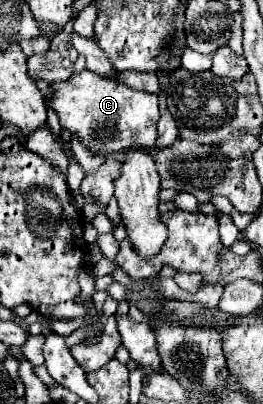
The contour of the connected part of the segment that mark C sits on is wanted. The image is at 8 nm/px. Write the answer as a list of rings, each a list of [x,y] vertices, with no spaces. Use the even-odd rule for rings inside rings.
[[[91,70],[73,74],[67,82],[53,82],[51,86],[57,90],[57,94],[49,102],[55,108],[61,126],[69,132],[77,132],[91,152],[107,154],[137,144],[143,148],[151,148],[155,144],[159,120],[157,94],[135,90],[123,82],[101,78]]]

